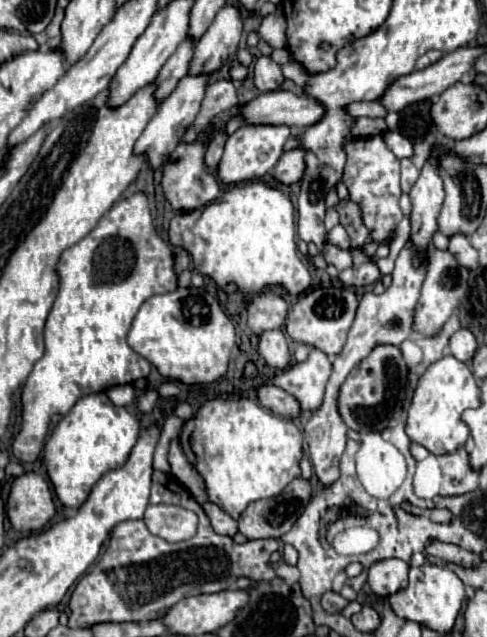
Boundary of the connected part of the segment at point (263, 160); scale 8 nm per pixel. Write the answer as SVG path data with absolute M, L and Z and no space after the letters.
M240 126L224 146L224 154L218 162L218 180L222 184L240 184L266 176L282 156L282 146L290 136L288 126Z

